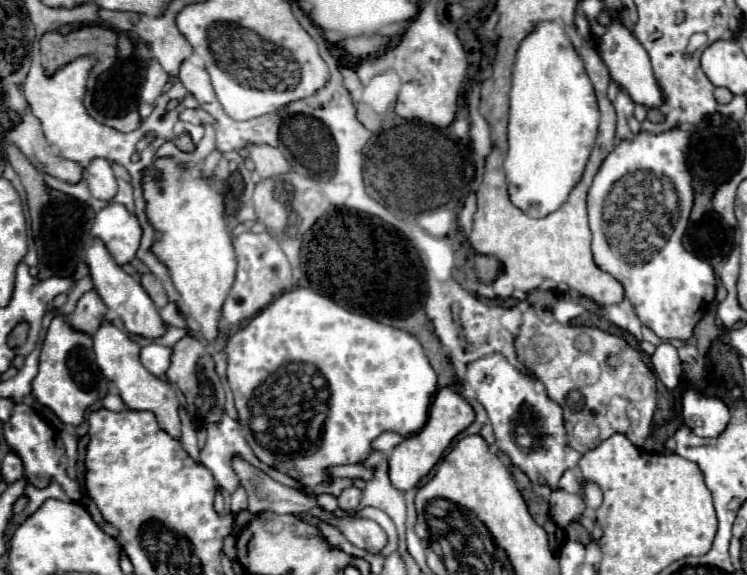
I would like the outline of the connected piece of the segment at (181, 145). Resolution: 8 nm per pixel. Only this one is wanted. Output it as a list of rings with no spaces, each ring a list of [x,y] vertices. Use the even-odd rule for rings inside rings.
[[[184,132],[184,134],[180,134],[178,138],[174,138],[174,144],[176,144],[176,148],[178,148],[180,152],[194,152],[194,148],[196,148],[188,132]]]

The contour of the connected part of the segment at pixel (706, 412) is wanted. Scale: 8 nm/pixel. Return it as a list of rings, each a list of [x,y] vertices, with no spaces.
[[[696,388],[684,390],[680,398],[680,414],[684,424],[702,438],[720,436],[730,420],[730,410],[720,398],[708,398]]]

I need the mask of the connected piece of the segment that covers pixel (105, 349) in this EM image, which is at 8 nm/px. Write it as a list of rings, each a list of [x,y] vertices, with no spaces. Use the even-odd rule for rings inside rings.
[[[102,322],[102,326],[98,328],[98,332],[92,336],[94,340],[94,354],[96,354],[96,362],[100,366],[100,370],[106,374],[108,380],[112,380],[124,400],[124,404],[130,410],[150,410],[156,418],[158,424],[174,438],[180,438],[180,416],[178,416],[178,396],[174,386],[168,380],[156,378],[154,374],[150,374],[142,362],[140,362],[140,346],[118,326],[110,324],[110,322]]]

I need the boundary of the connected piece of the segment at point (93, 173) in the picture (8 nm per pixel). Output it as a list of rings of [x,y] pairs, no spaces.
[[[94,158],[84,170],[84,180],[90,188],[90,194],[98,200],[110,202],[116,194],[116,178],[112,166],[104,158]]]

